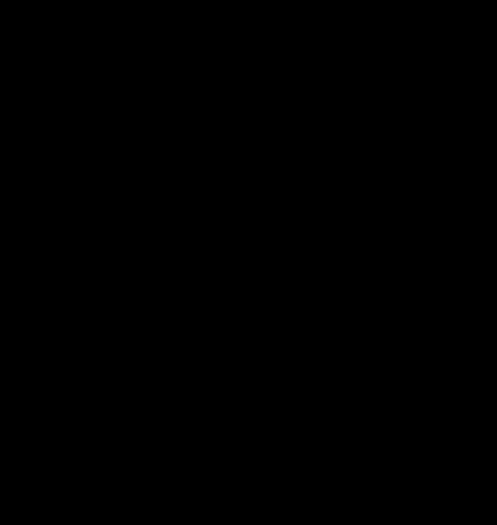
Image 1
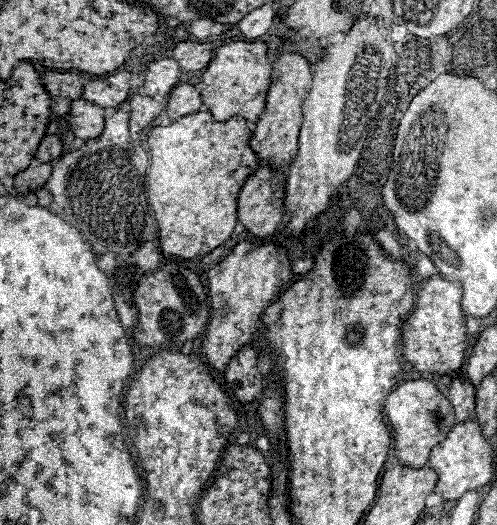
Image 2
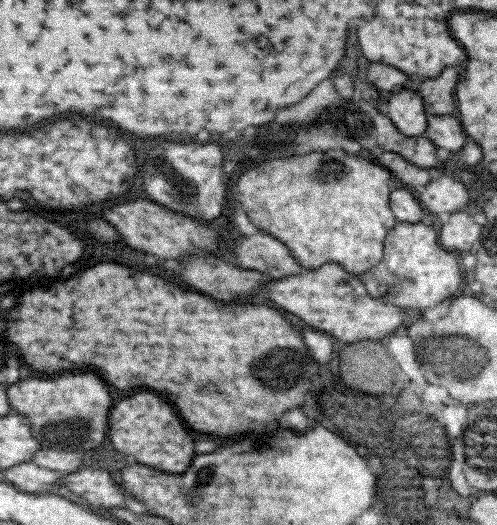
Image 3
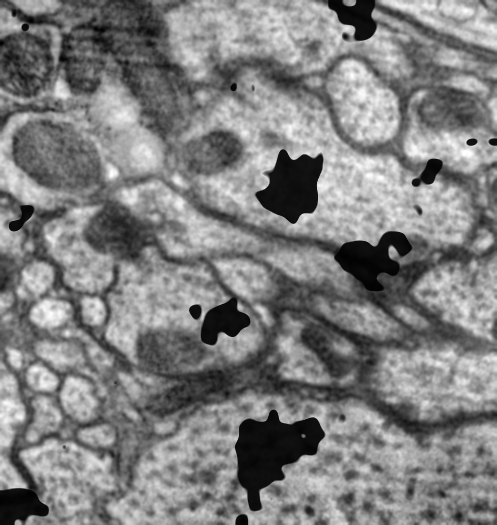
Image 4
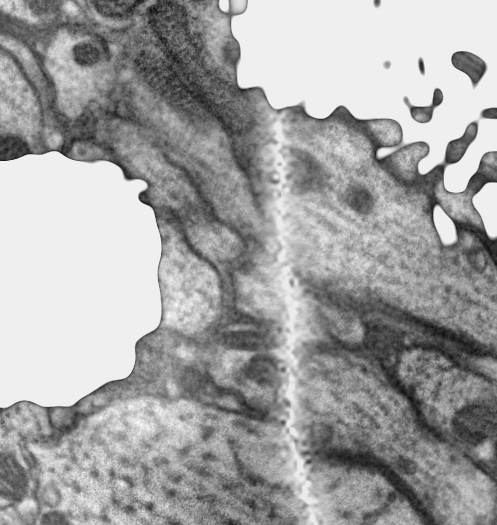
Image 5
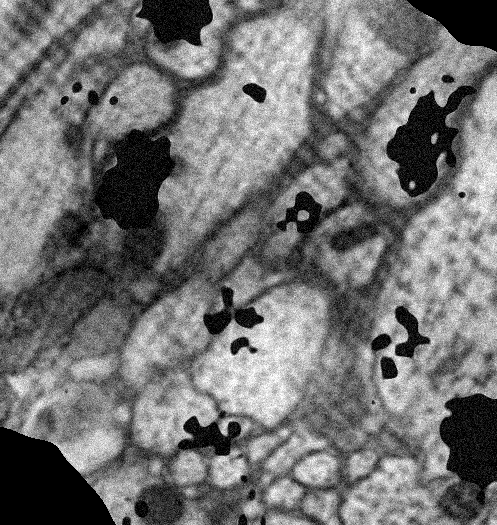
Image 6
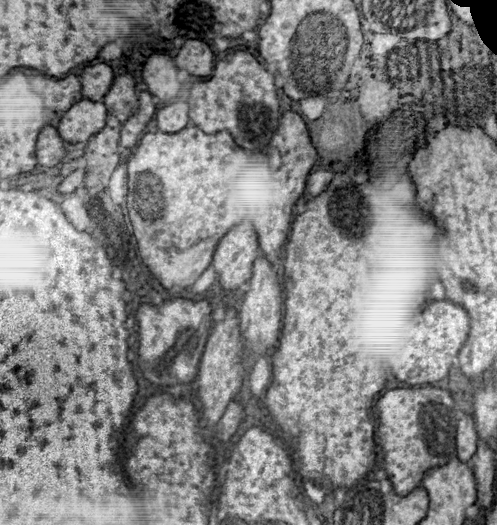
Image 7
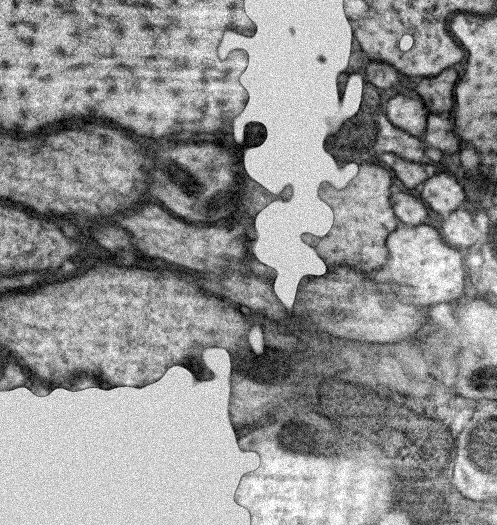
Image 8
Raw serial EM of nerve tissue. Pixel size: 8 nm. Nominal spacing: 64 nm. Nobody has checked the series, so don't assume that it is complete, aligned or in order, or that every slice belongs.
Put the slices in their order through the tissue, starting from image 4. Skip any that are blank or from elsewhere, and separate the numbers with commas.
4, 7, 3, 6, 8, 5, 2

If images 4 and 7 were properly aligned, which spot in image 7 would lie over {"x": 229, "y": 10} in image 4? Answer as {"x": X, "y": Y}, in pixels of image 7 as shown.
{"x": 493, "y": 196}

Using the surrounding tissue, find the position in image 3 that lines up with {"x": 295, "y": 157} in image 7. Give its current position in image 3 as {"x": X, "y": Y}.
{"x": 348, "y": 321}

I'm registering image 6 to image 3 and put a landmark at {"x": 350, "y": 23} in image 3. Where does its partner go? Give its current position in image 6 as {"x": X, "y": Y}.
{"x": 423, "y": 456}

